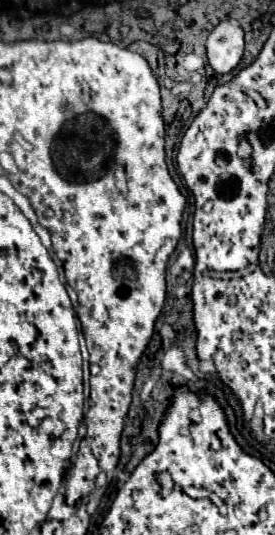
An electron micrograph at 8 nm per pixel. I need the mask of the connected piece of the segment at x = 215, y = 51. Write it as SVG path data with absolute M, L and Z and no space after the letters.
M223 20L207 36L207 60L217 74L227 74L241 62L243 56L243 28L237 22Z

